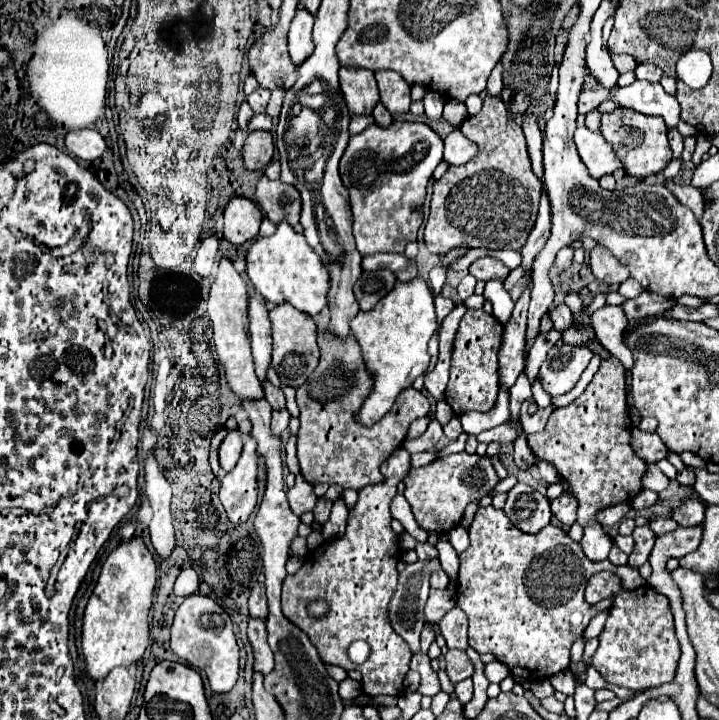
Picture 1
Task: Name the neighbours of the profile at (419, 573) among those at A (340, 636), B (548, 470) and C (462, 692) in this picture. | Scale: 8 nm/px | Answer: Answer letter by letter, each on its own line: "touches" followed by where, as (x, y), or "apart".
A: touches (390, 622)
B: apart
C: apart

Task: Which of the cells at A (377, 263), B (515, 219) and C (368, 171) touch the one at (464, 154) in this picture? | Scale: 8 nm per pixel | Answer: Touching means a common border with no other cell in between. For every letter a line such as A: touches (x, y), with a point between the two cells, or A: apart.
A: apart
B: touches (475, 148)
C: touches (443, 150)

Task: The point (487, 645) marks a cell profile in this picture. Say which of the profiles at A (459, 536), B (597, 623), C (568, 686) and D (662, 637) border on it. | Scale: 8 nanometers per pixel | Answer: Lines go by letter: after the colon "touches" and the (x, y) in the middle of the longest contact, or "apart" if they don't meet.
A: touches (468, 543)
B: touches (591, 619)
C: touches (558, 672)
D: touches (607, 597)

